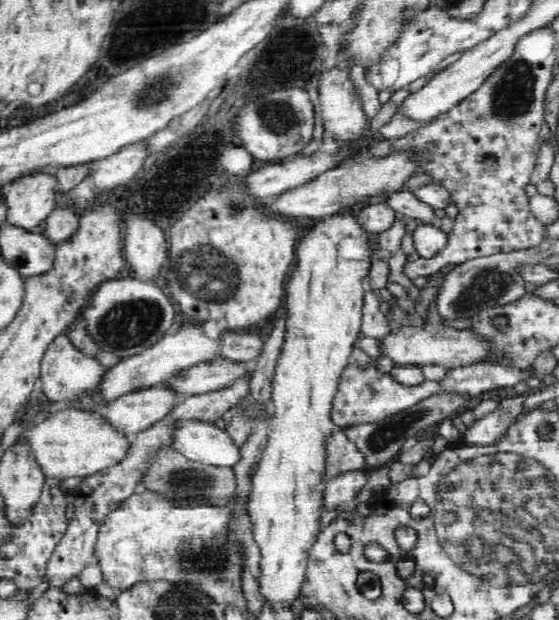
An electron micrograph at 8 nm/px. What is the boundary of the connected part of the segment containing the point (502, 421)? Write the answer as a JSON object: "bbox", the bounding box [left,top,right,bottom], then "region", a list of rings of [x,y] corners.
{"bbox":[461,393,527,445],"region":[[[527,393],[499,402],[494,412],[475,420],[461,435],[461,442],[469,445],[493,445],[499,443],[507,428],[523,412],[523,402]]]}

